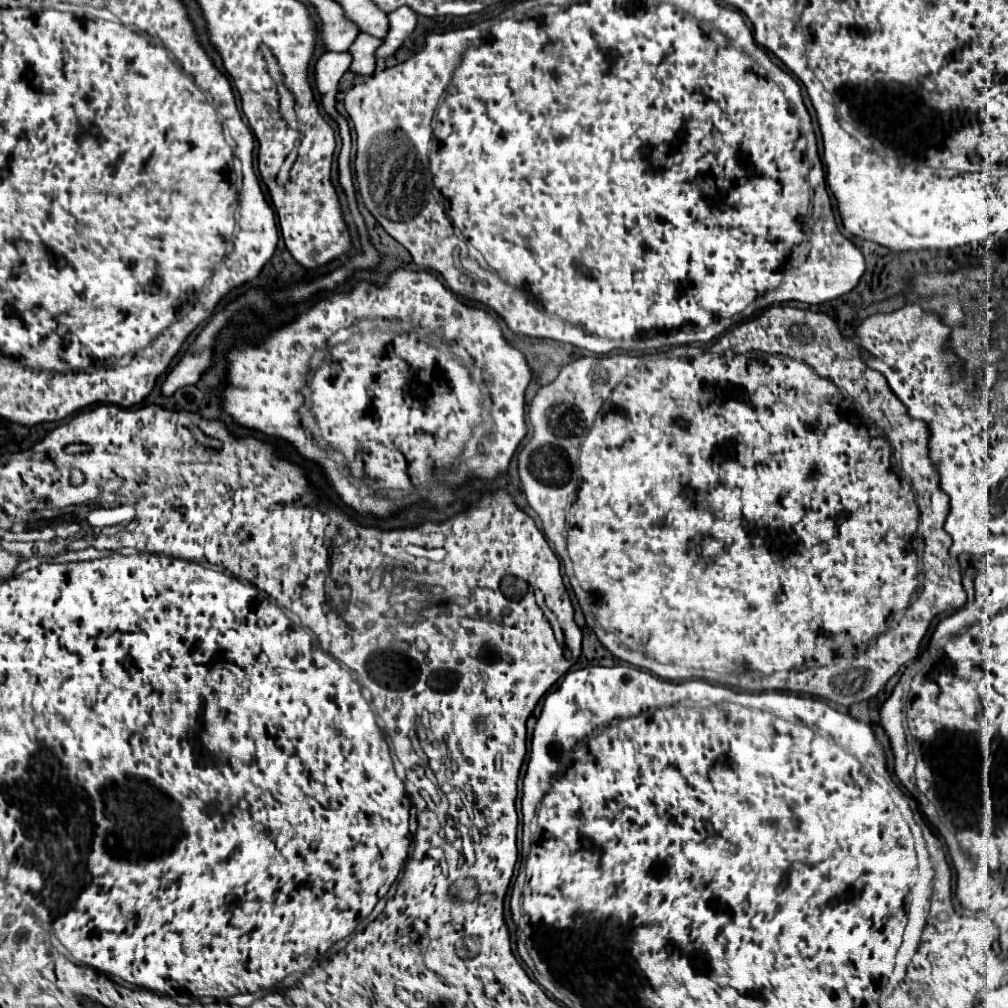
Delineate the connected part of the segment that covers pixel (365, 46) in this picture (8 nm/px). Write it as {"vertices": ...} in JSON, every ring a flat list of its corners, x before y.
{"vertices":[[359,33,359,37,355,39,355,45,349,47,349,51,353,55,351,71,355,71,359,75,371,75,377,65,375,53,379,47,381,47,381,39,375,39,373,35,367,35,367,33]]}

